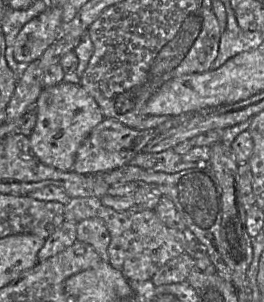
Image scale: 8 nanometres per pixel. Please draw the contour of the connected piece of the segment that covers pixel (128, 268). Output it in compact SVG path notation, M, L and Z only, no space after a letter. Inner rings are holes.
M75 197L65 205L65 220L80 222L93 217L103 219L109 230L108 262L128 280L150 280L166 262L186 252L185 230L166 226L154 210L116 211L103 205L99 197Z

